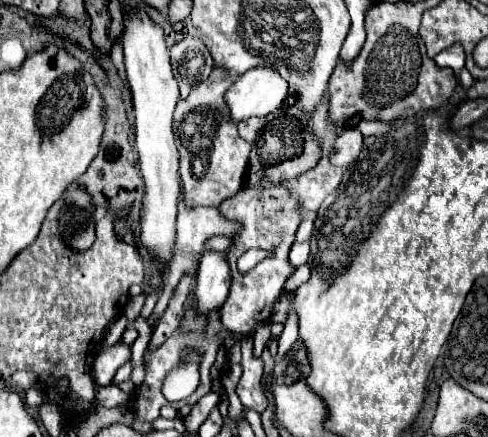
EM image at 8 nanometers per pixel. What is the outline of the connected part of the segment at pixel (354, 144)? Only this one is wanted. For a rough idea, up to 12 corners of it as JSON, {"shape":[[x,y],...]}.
{"shape":[[343,130],[331,152],[331,166],[351,166],[361,154],[363,136]]}

